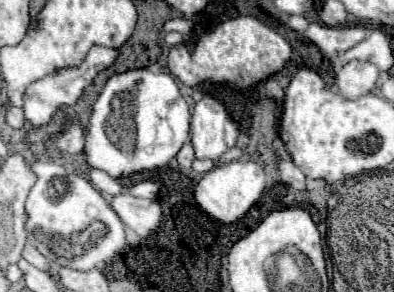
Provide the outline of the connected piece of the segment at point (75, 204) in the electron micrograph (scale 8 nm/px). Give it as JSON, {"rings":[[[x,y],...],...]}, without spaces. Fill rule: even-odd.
{"rings":[[[38,159],[30,163],[30,169],[38,181],[34,185],[34,193],[30,193],[26,201],[26,227],[30,241],[40,249],[44,257],[52,259],[60,267],[88,271],[92,267],[108,263],[118,251],[122,251],[126,245],[124,223],[108,205],[108,201],[90,185],[90,181],[76,173],[68,173],[62,163],[50,159]],[[84,229],[88,229],[88,237],[76,241],[72,235]]]}

